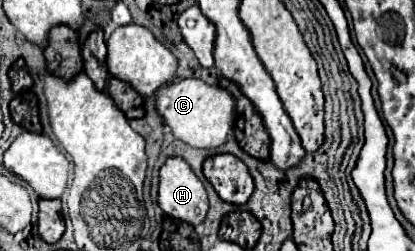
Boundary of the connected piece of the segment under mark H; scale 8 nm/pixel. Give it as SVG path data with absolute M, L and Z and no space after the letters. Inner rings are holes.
M169 157L159 169L159 207L175 219L199 225L207 215L207 193L201 179L181 157Z

